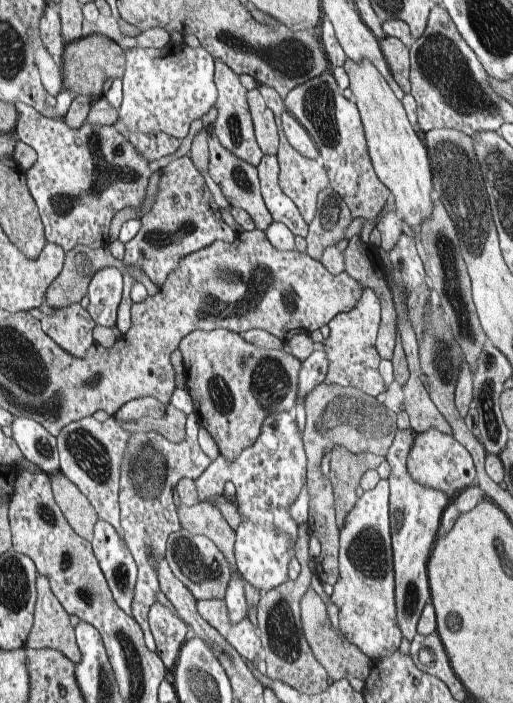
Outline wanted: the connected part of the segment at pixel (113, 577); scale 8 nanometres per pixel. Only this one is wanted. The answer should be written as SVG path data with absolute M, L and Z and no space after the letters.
M99 520L92 539L93 550L108 579L118 606L132 616L132 598L137 581L137 564L120 534L109 522Z

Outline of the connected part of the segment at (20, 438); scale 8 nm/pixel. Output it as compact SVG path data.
M16 418L12 422L12 438L32 464L47 475L60 471L57 437L34 419Z

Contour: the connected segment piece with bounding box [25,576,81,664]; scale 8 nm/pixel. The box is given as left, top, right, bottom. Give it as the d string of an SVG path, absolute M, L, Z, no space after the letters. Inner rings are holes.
M45 576L37 577L36 614L25 647L28 650L30 648L59 650L73 663L80 662L80 649L70 623L70 615L54 596Z

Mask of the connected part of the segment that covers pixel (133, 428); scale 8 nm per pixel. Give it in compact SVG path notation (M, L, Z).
M171 402L166 405L165 416L159 419L144 417L136 422L119 422L124 430L135 433L136 431L156 431L165 435L170 442L180 444L186 438L186 421L188 416L180 412Z

